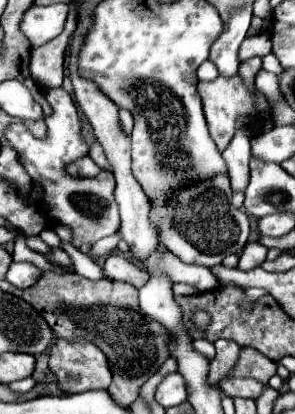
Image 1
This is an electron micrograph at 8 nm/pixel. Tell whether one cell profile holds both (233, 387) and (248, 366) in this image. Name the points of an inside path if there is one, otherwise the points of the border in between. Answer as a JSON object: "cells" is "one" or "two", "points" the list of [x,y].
{"cells":"two","points":[[229,377],[250,377],[259,380],[260,382],[263,382],[267,385]]}

